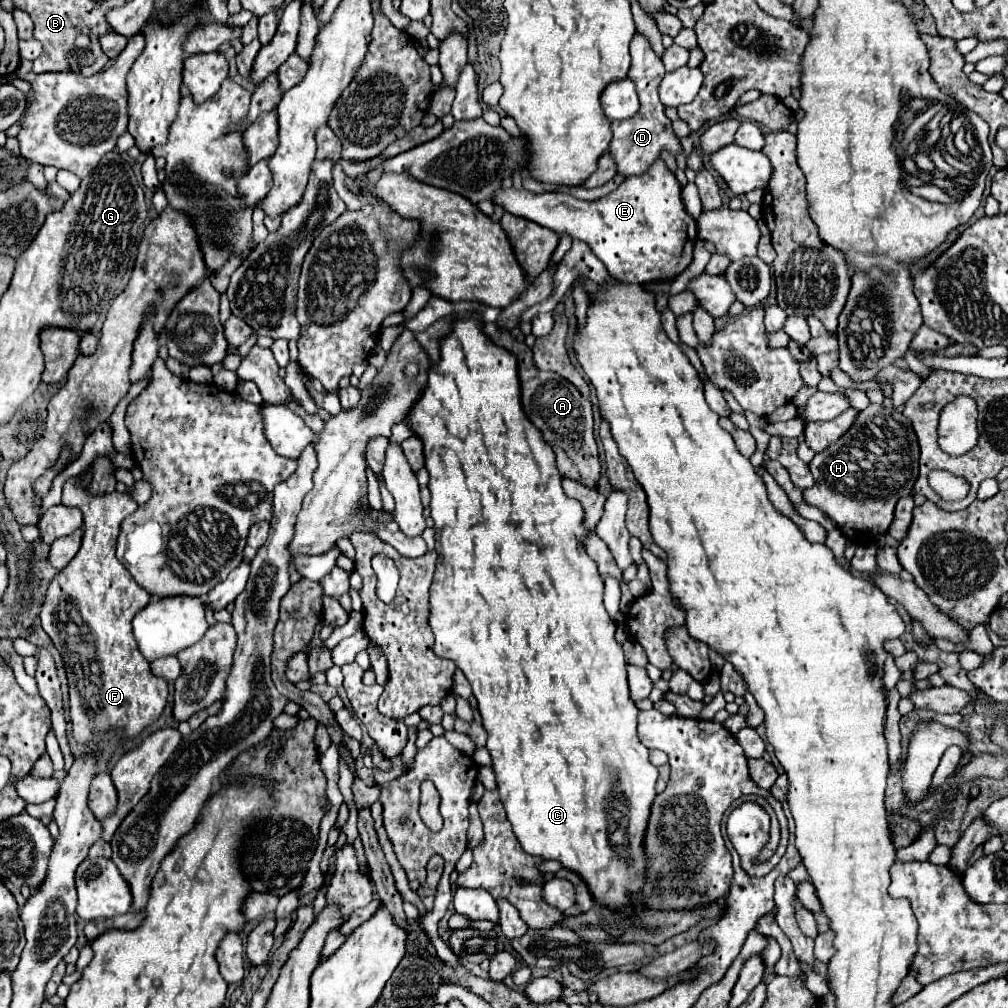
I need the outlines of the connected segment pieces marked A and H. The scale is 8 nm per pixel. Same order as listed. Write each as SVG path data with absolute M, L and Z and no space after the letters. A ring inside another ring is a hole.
M485 323L483 333L497 345L507 349L517 357L519 365L519 381L521 381L521 403L527 419L541 431L543 441L553 449L557 459L557 469L561 477L569 477L579 481L585 487L597 487L601 479L601 463L599 463L599 449L593 437L593 415L591 415L591 401L577 391L573 383L555 375L553 371L539 371L529 359L529 347L517 343L507 331L499 331L495 323Z
M871 403L867 409L857 413L849 431L843 437L839 437L831 447L817 453L809 465L815 477L815 485L803 491L805 501L829 515L831 521L837 523L837 527L849 541L871 541L873 537L887 533L893 519L895 503L899 501L899 497L911 495L913 491L915 479L919 475L919 441L911 421L903 413L893 411L893 407L885 409L881 405Z

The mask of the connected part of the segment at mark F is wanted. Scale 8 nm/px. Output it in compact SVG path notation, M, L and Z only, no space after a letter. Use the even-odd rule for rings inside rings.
M71 477L63 485L63 505L77 507L83 511L85 515L83 541L79 553L69 561L65 569L61 569L53 577L39 619L41 619L41 627L51 637L51 641L55 643L55 647L59 649L65 661L67 679L69 679L69 697L71 697L69 715L73 723L73 737L79 743L97 741L105 737L105 733L111 727L117 727L117 731L123 737L135 737L161 715L167 703L167 681L163 677L153 675L151 663L141 655L131 631L133 617L151 601L151 595L143 587L139 587L135 579L131 579L131 573L115 557L119 525L127 515L131 515L137 509L137 503L129 497L127 491L91 495L87 493L87 487L79 489L75 477Z

